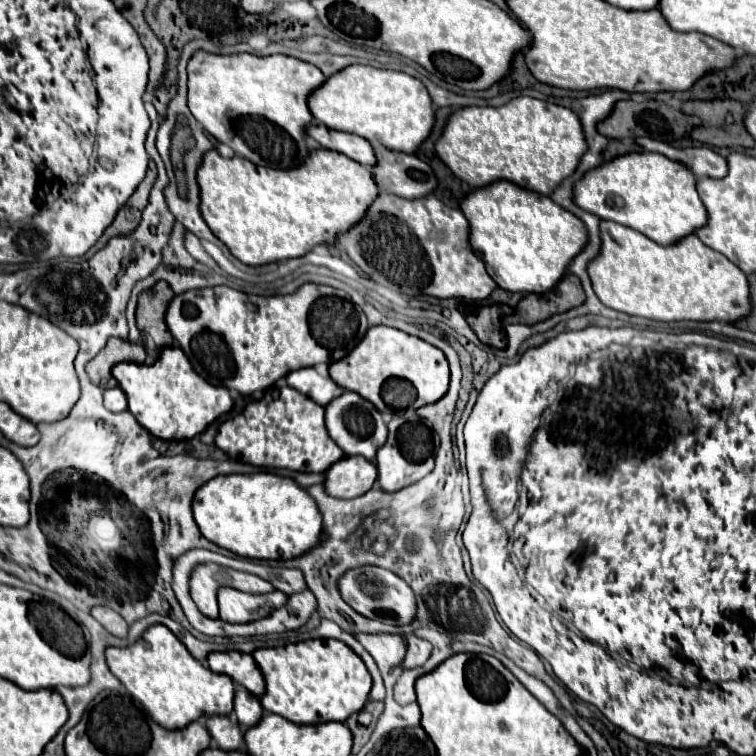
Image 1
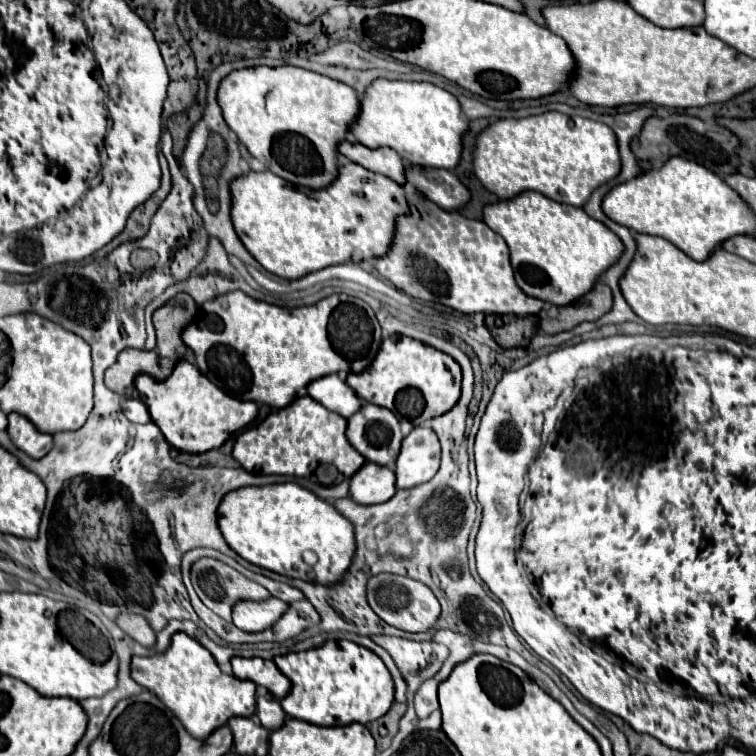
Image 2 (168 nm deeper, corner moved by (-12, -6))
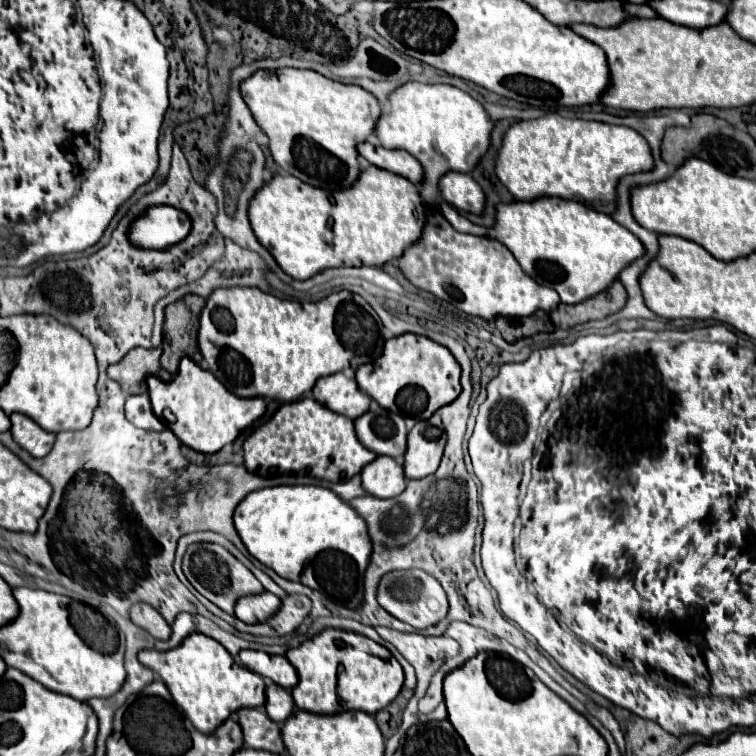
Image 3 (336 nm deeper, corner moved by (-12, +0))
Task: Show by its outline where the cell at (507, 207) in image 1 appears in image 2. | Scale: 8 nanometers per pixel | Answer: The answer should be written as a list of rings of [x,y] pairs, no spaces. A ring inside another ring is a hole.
[[[528,190],[528,192],[522,192],[514,198],[510,198],[510,200],[486,204],[484,206],[484,222],[506,240],[506,244],[510,248],[510,262],[514,268],[514,278],[516,278],[518,288],[532,298],[552,302],[558,306],[570,304],[572,300],[580,298],[580,294],[584,296],[588,290],[592,290],[594,280],[608,266],[612,266],[624,250],[618,236],[612,230],[608,230],[602,222],[590,218],[582,208],[572,208],[572,206],[554,202],[540,192]]]

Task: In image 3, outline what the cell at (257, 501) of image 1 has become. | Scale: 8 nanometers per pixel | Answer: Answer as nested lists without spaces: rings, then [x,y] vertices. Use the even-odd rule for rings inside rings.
[[[274,486],[248,494],[234,514],[248,552],[286,580],[302,582],[356,610],[364,602],[364,572],[372,540],[366,522],[338,494],[322,486]]]

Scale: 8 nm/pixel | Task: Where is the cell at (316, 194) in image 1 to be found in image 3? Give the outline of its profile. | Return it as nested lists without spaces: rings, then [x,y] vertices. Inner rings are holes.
[[[370,166],[362,170],[354,186],[332,192],[332,197],[333,204],[326,190],[304,184],[294,176],[276,176],[268,186],[264,186],[264,190],[260,190],[260,194],[256,194],[256,198],[252,198],[250,218],[256,238],[260,238],[260,244],[272,252],[280,268],[294,280],[308,280],[316,272],[336,266],[384,266],[386,262],[400,258],[408,246],[422,238],[426,216],[424,224],[418,216],[424,200],[418,186],[398,174]]]

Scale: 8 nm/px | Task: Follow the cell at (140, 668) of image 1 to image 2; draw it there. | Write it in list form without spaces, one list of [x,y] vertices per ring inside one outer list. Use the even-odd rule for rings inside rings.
[[[174,634],[166,652],[150,658],[132,656],[130,676],[150,690],[194,738],[206,738],[234,716],[250,718],[256,710],[256,684],[220,672],[212,654],[186,634]]]

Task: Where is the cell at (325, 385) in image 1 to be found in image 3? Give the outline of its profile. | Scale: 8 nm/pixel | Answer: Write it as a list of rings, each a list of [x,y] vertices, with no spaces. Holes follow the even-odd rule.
[[[342,372],[320,378],[312,390],[312,396],[322,406],[328,406],[328,410],[344,414],[352,420],[366,414],[372,402],[372,398],[358,388],[356,380],[348,380]]]

